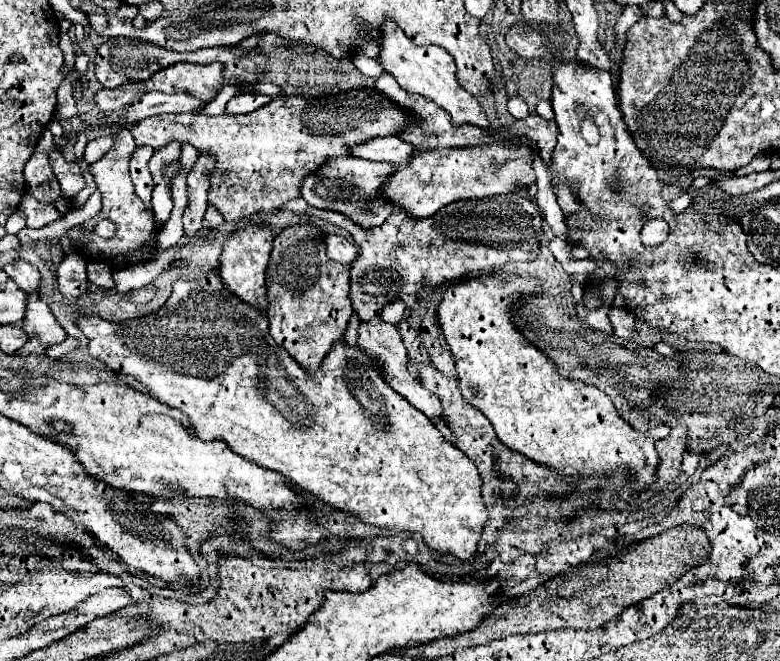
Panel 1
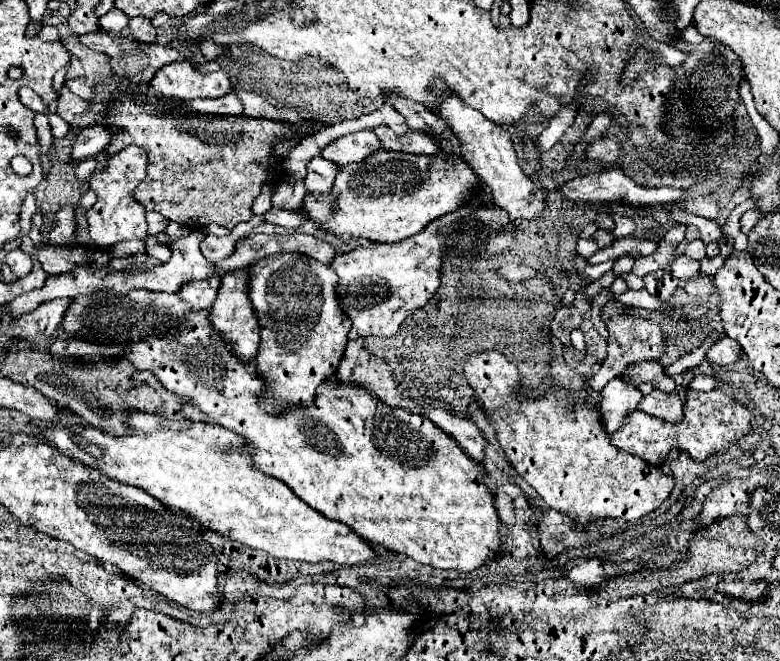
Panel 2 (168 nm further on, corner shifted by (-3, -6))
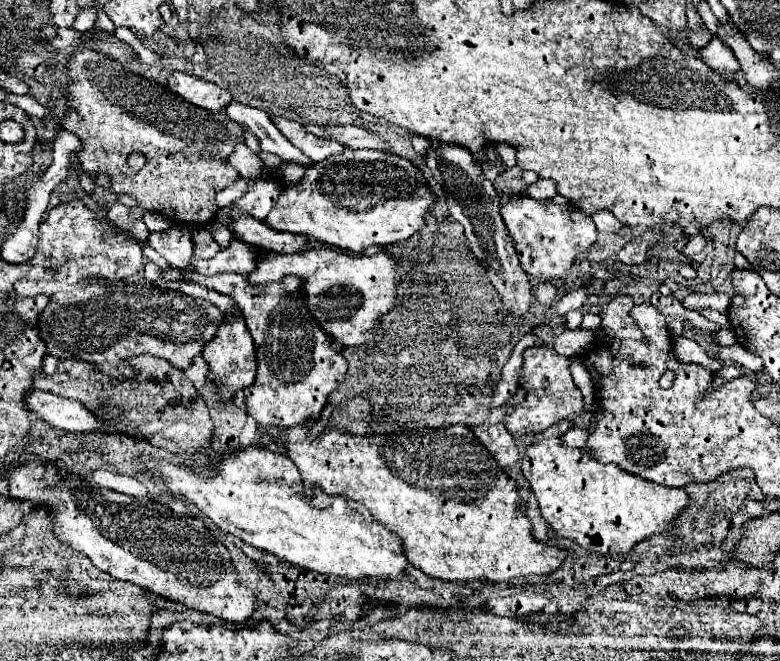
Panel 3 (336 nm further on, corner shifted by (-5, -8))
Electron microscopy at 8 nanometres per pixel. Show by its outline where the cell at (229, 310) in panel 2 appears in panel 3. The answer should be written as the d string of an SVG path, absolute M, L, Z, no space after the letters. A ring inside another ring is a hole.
M237 313L237 317L229 317L227 315L225 329L219 329L217 337L213 341L209 341L209 345L205 345L203 359L205 359L207 367L209 367L207 379L211 383L215 383L215 387L221 393L221 401L223 403L231 401L239 389L245 389L245 387L253 385L255 373L257 373L255 345L253 345L253 339L251 339L251 335L247 331L247 325L245 325L241 313Z

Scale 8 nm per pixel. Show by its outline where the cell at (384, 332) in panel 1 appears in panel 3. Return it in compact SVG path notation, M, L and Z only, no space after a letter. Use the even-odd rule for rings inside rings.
M503 423L489 425L489 427L473 427L473 433L489 449L489 453L493 453L493 457L497 459L497 463L501 467L509 467L509 465L517 463L519 447L517 447L515 439L509 437Z

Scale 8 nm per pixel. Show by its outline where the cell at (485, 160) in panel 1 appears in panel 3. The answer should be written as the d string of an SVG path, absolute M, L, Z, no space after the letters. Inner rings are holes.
M345 149L343 153L337 153L333 157L309 165L299 185L285 187L281 191L275 207L269 211L263 223L267 223L275 231L307 235L313 237L315 241L361 253L371 245L387 247L397 241L409 239L415 231L421 229L425 215L433 205L435 195L431 193L431 189L427 189L423 175L411 165L411 161L405 161L385 151Z

